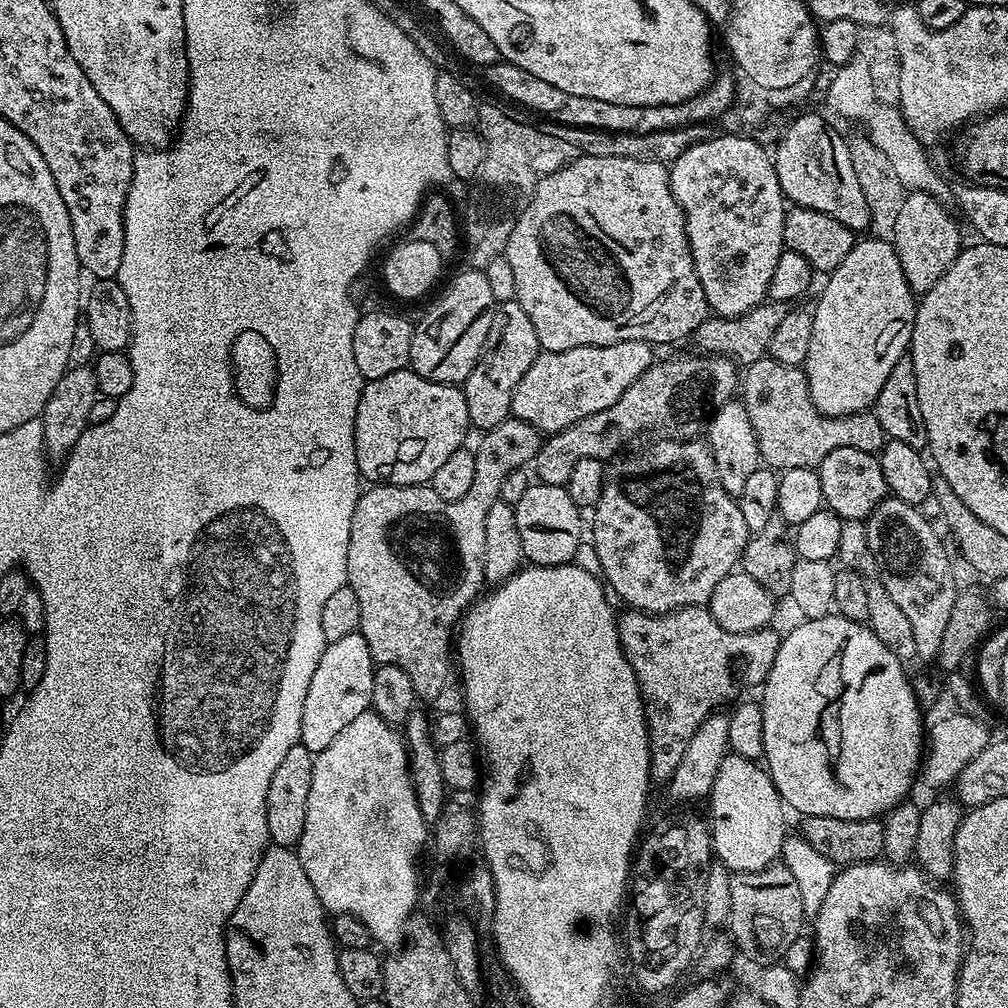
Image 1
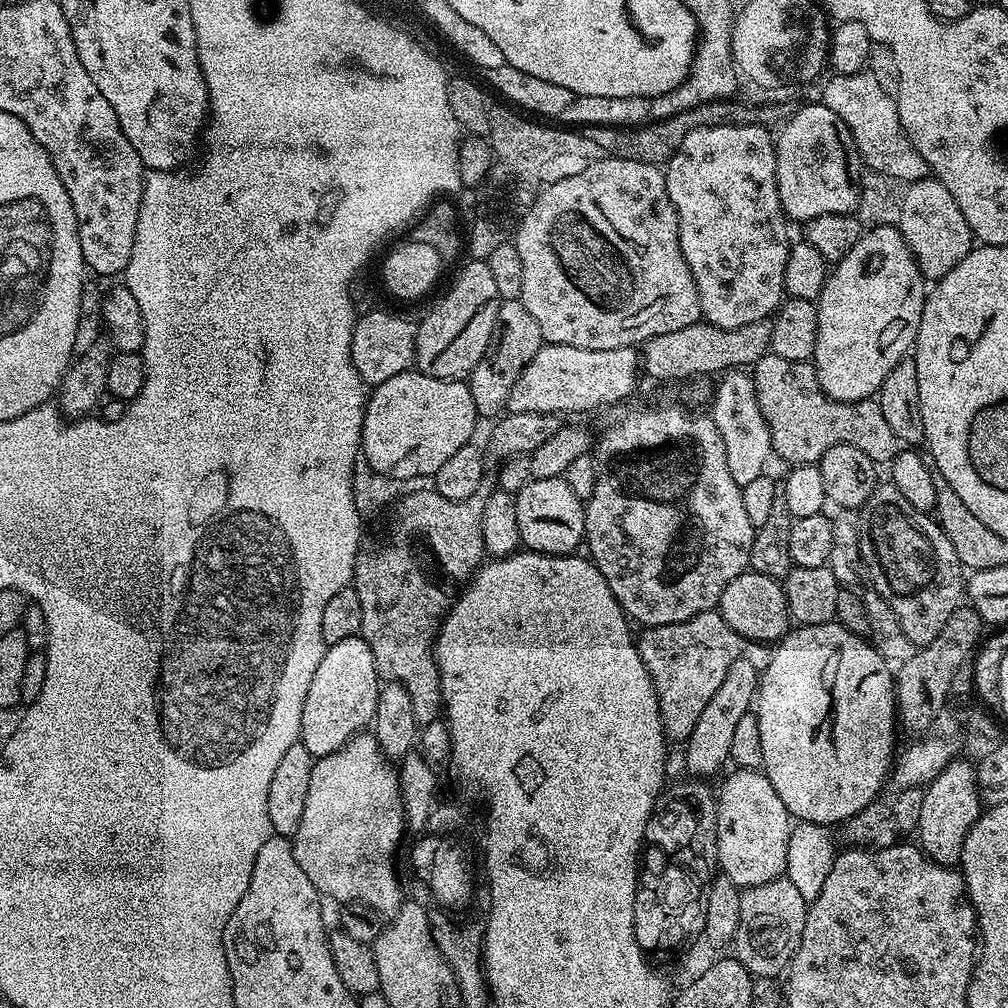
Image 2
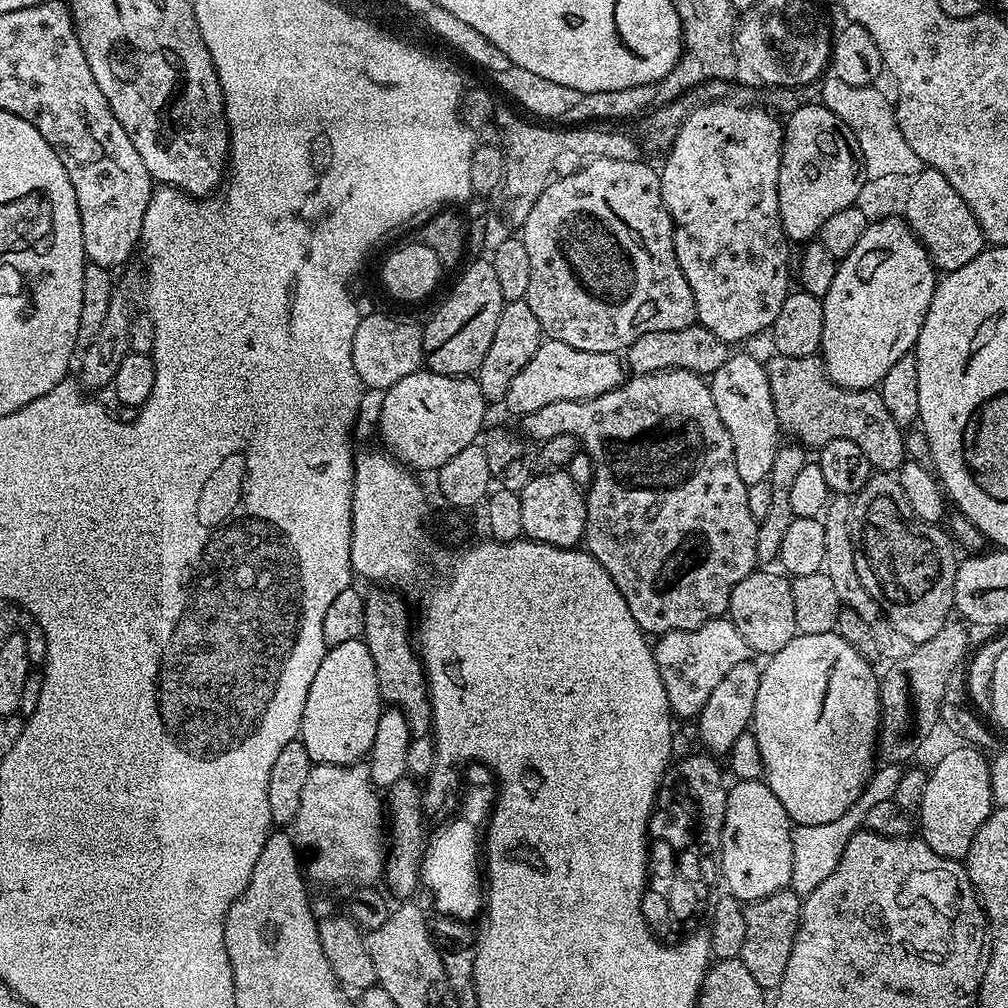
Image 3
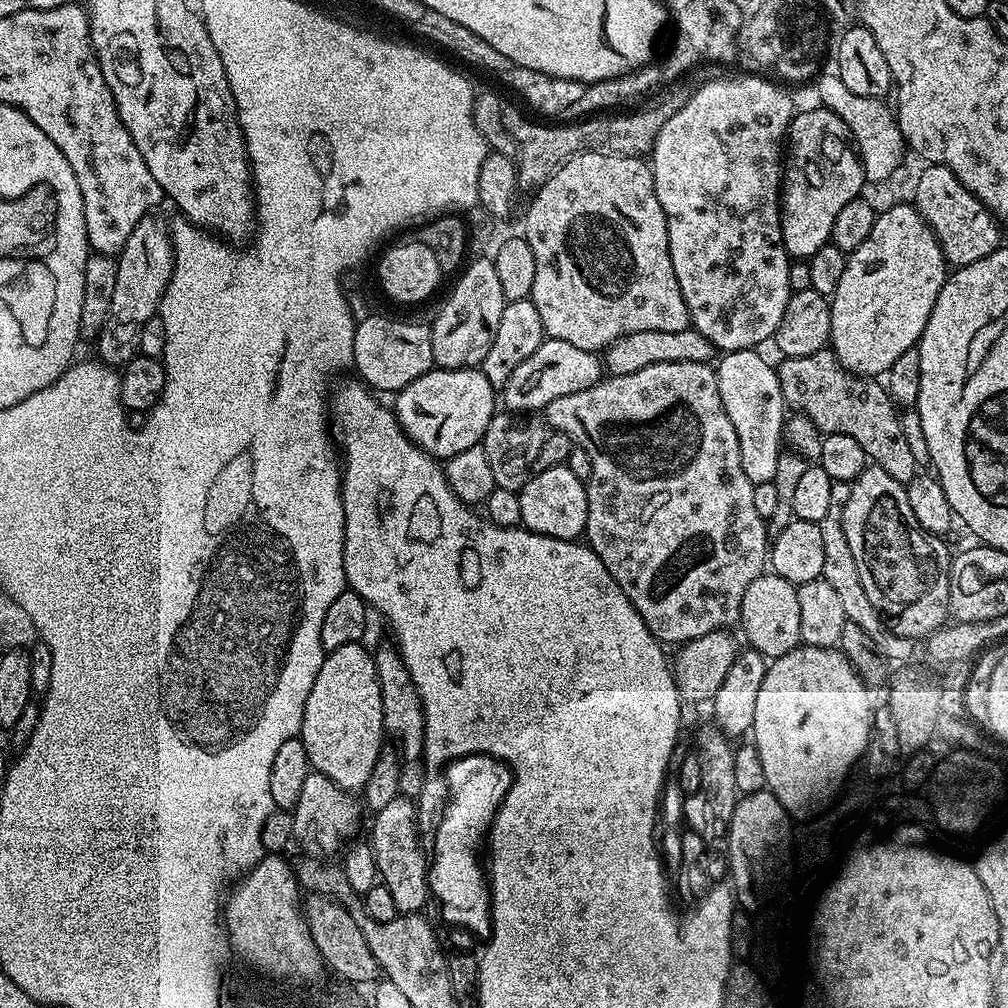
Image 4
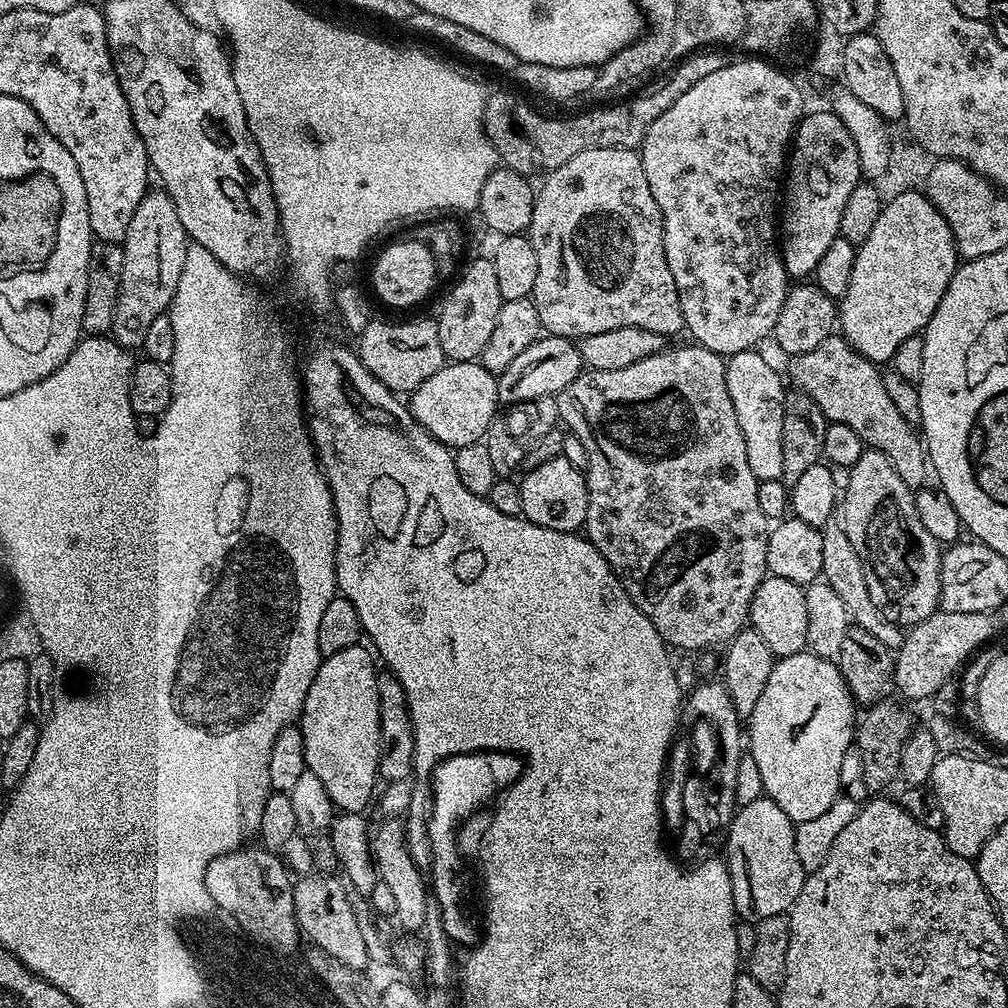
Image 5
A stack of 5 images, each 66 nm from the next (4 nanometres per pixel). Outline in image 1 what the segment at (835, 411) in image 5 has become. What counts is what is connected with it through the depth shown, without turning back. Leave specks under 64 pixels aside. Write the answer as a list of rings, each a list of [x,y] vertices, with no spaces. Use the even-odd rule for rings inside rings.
[[[767,354],[758,358],[758,362],[749,364],[743,369],[742,403],[750,418],[750,426],[754,426],[754,438],[758,438],[761,461],[773,470],[817,469],[822,460],[826,458],[826,454],[829,454],[830,450],[834,450],[835,447],[853,447],[875,454],[884,447],[886,437],[875,411],[855,412],[849,416],[822,415],[810,398],[808,379],[803,367],[786,366],[782,362],[773,360]]]

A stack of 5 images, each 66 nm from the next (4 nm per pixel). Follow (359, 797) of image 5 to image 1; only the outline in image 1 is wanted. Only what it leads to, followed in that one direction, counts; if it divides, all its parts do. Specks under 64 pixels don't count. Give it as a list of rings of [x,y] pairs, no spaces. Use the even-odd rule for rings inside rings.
[[[359,632],[346,634],[346,638],[338,638],[338,642],[333,644],[325,643],[324,653],[318,662],[318,670],[314,670],[314,678],[310,678],[310,690],[306,690],[306,702],[302,706],[302,730],[300,731],[300,743],[306,746],[313,754],[326,750],[330,742],[358,714],[369,711],[371,705],[371,686],[374,684],[372,677],[374,661],[370,654],[370,646],[366,646],[366,638]]]

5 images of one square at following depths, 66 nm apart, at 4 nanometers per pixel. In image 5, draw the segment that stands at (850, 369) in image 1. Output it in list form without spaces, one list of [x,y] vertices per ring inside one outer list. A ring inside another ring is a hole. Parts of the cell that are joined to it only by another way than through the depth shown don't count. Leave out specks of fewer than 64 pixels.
[[[911,190],[898,194],[893,200],[887,201],[881,207],[878,214],[878,222],[874,222],[874,230],[870,234],[870,238],[866,238],[866,242],[862,242],[856,249],[856,257],[854,258],[854,274],[850,274],[850,286],[846,290],[846,294],[841,296],[838,301],[838,328],[845,340],[852,343],[852,349],[859,356],[865,356],[866,359],[873,362],[891,361],[892,356],[898,350],[898,346],[902,346],[902,342],[906,342],[906,338],[923,333],[927,328],[930,318],[934,314],[934,310],[938,310],[938,302],[942,302],[942,298],[946,294],[946,286],[950,286],[950,278],[958,267],[958,253],[956,243],[950,234],[950,226],[946,222],[946,218],[942,218],[940,211],[936,209],[928,201],[927,195],[920,190]]]

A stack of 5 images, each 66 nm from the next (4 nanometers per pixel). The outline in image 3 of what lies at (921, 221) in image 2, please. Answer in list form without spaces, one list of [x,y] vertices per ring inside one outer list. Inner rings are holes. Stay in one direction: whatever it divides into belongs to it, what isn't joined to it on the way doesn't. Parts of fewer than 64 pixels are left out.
[[[925,167],[907,185],[908,196],[902,215],[911,226],[912,232],[924,244],[924,249],[932,259],[933,268],[947,274],[966,266],[979,252],[984,251],[986,241],[984,231],[978,226],[970,206],[962,202],[958,190],[938,174],[938,170]]]

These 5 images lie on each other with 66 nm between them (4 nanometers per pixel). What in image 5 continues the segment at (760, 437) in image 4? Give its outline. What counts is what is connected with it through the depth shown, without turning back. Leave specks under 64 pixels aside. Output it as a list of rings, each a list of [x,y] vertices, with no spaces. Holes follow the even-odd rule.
[[[749,350],[727,357],[726,390],[730,390],[734,414],[738,414],[738,426],[742,426],[742,438],[746,438],[746,458],[750,462],[750,470],[754,470],[757,481],[781,479],[784,475],[782,406],[786,385],[760,350]]]

